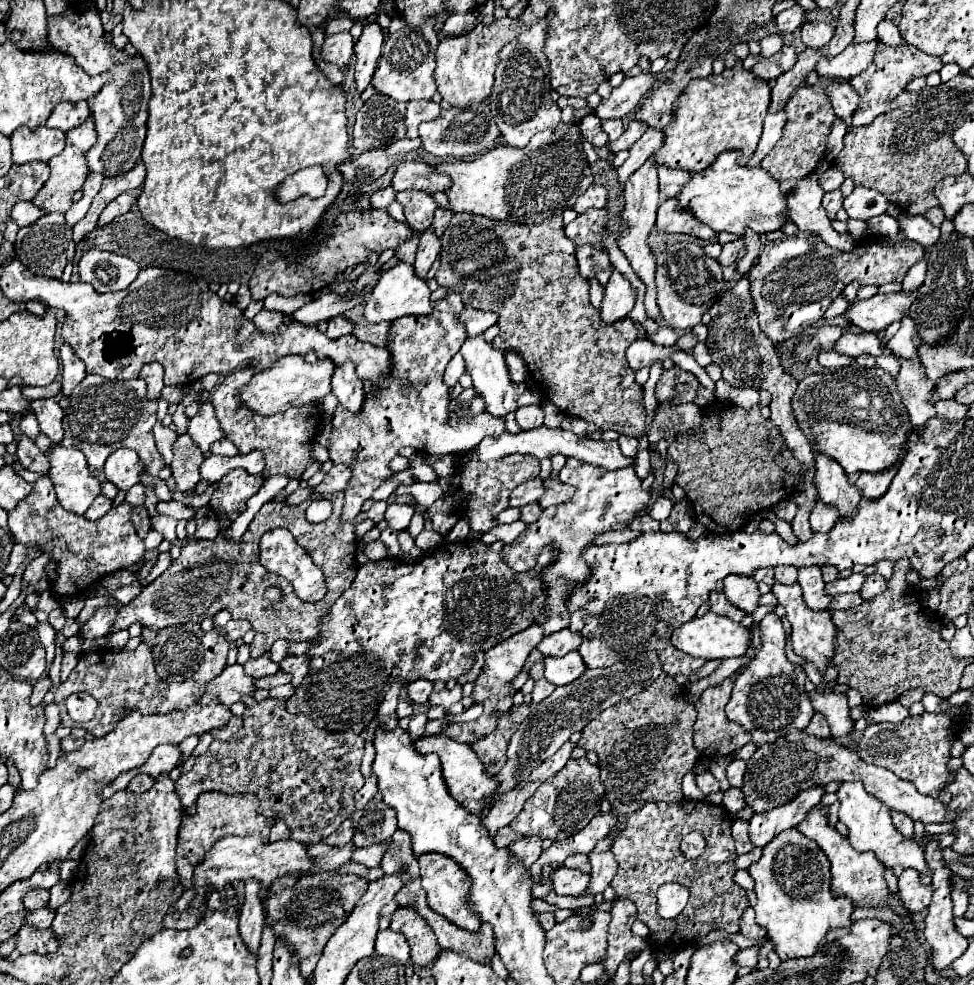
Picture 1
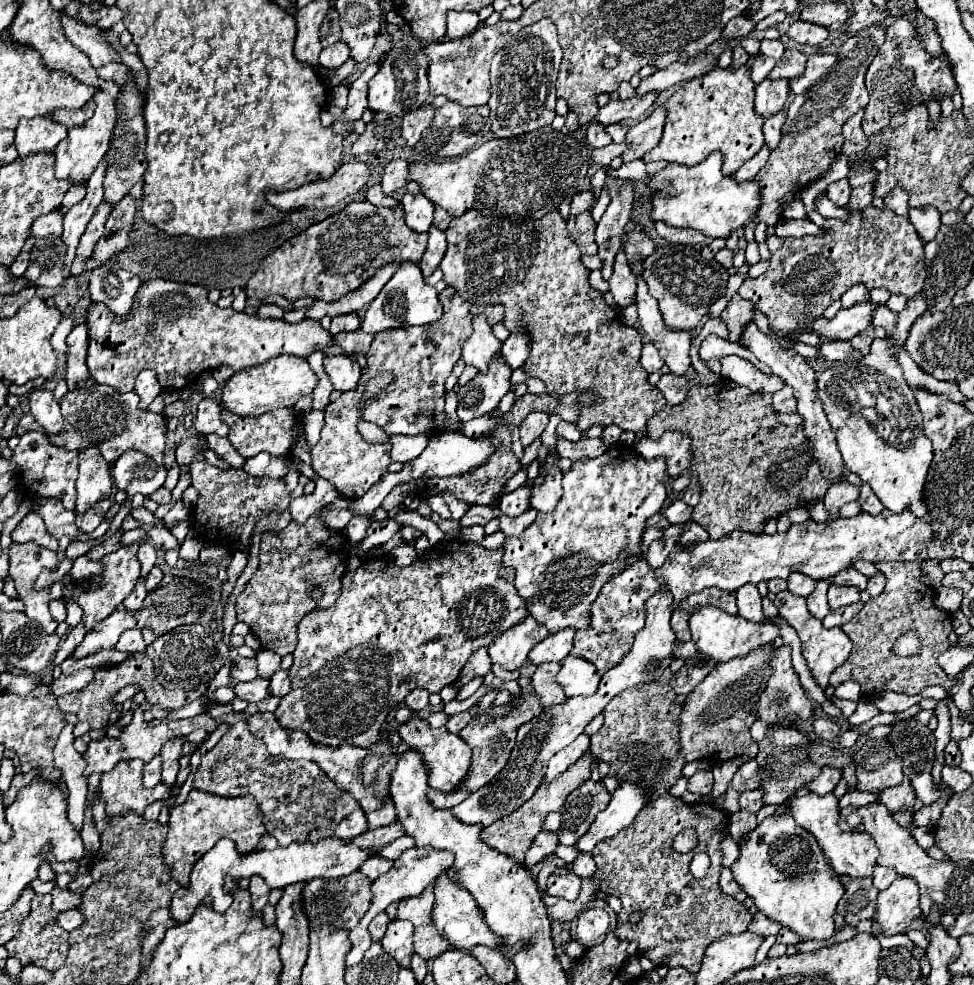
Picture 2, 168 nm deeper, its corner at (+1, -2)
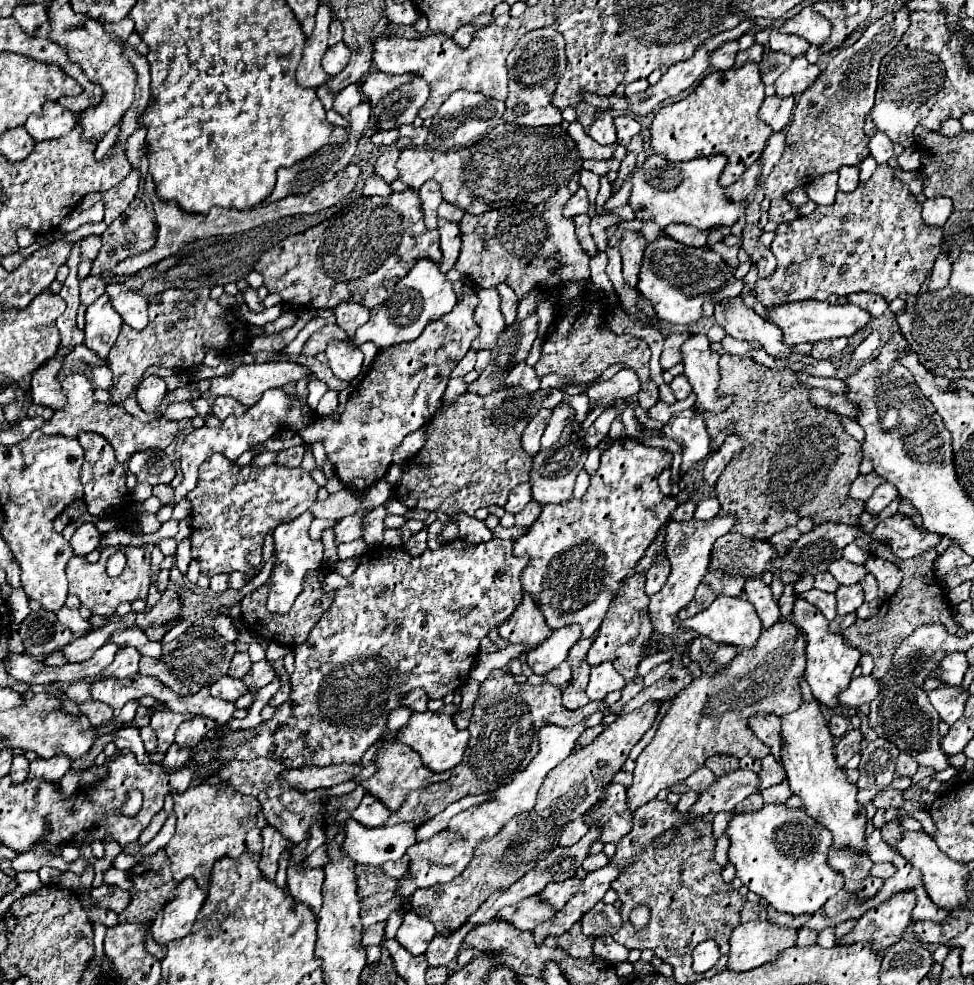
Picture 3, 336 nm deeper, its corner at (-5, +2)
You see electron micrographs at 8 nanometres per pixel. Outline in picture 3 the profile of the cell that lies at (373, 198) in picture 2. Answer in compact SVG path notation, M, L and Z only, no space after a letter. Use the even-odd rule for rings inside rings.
M373 174L373 176L369 176L369 178L365 180L363 194L365 194L365 196L381 196L381 198L387 198L387 196L393 194L393 190L391 190L391 186L385 184L377 174Z

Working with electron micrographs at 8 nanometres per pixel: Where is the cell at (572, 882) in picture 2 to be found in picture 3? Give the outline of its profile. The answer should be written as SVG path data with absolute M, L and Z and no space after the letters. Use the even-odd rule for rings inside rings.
M577 876L565 880L565 882L551 882L551 884L547 884L547 888L541 892L541 896L543 896L555 910L559 910L559 908L563 908L563 904L567 904L567 900L581 888L581 884L583 884L583 880L577 878Z

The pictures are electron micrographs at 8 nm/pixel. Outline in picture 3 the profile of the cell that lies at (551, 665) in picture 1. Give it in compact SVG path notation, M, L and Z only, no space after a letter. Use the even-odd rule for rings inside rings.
M601 662L597 666L591 666L589 684L587 684L587 696L591 700L603 700L609 692L619 690L625 686L625 680L619 672L615 672L611 662Z

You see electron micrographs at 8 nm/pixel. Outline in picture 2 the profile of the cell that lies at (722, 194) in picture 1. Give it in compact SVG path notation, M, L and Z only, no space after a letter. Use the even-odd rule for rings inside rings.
M713 152L697 166L669 164L649 180L651 190L651 222L665 222L669 226L693 228L707 238L727 238L733 230L749 224L759 210L759 182L747 180L737 184L733 178L721 174L721 152Z

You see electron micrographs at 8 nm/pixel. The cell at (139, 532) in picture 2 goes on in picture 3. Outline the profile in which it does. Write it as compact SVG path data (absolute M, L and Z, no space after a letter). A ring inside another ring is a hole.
M267 390L267 392L263 394L263 398L261 398L255 406L251 406L243 416L239 416L239 418L227 418L227 420L221 422L219 428L207 428L207 426L203 426L203 428L193 430L193 432L185 438L185 442L183 442L183 446L181 446L181 450L179 450L179 454L181 454L179 460L181 460L183 482L175 488L173 500L171 500L169 504L163 504L163 506L159 508L157 520L159 520L159 522L169 520L169 518L171 518L171 512L173 512L173 508L175 508L175 504L177 504L179 500L183 500L183 498L195 488L195 484L197 484L197 468L201 466L203 460L207 460L207 456L211 456L211 452L221 452L221 454L227 456L229 460L237 460L237 458L239 458L243 452L247 452L251 446L265 442L265 440L271 438L275 432L283 430L283 428L297 428L297 430L301 430L301 428L305 428L305 426L307 426L307 424L303 422L303 412L299 410L299 402L297 402L295 396L289 398L289 396L283 394L283 390Z

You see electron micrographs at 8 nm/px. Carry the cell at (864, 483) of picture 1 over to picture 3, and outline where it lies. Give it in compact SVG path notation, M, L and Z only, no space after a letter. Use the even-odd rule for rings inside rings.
M879 484L875 490L873 490L873 496L865 502L865 510L869 514L879 514L885 506L889 506L893 500L897 498L897 492L895 488L891 488L891 484Z

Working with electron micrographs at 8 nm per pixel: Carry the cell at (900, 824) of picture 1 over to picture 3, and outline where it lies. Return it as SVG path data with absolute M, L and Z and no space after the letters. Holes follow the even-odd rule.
M901 752L899 754L899 760L897 760L897 770L895 770L895 774L897 776L909 776L909 778L913 778L915 774L917 774L917 764L915 764L915 760L911 760L911 758L907 758L905 756L905 752Z

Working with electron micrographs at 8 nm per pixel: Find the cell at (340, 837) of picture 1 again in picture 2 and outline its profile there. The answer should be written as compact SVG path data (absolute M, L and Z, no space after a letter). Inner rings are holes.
M355 808L335 830L337 838L343 840L351 840L355 836L359 836L361 832L365 832L367 828L367 820L365 820L365 812L361 812L361 808Z

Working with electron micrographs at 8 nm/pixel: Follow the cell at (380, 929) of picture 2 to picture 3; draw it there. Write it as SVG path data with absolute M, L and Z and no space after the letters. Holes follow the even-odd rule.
M377 922L375 926L367 928L363 932L363 946L371 946L371 944L381 944L383 940L383 934L385 934L385 922Z

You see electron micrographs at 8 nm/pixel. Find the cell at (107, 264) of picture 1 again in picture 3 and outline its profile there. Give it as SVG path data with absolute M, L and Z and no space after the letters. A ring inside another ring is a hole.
M111 280L105 288L115 310L121 314L123 322L135 330L147 326L147 298L141 290L133 290L125 284L125 280Z

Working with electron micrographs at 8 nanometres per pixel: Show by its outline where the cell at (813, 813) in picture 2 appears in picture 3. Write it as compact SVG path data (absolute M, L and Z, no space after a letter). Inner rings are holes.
M803 702L795 712L781 718L783 736L783 768L787 772L787 782L791 792L803 800L803 810L815 822L825 826L833 834L833 848L851 848L855 852L867 852L867 810L857 802L857 786L851 784L841 768L835 764L833 738L819 704Z

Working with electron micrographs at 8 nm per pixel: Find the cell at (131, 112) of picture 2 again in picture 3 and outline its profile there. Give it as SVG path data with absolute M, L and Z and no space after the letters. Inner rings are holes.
M133 166L133 170L125 176L125 180L121 180L115 188L111 188L109 192L103 192L103 204L105 204L105 224L111 224L115 218L119 218L127 204L135 198L137 194L137 186L139 186L139 168Z

